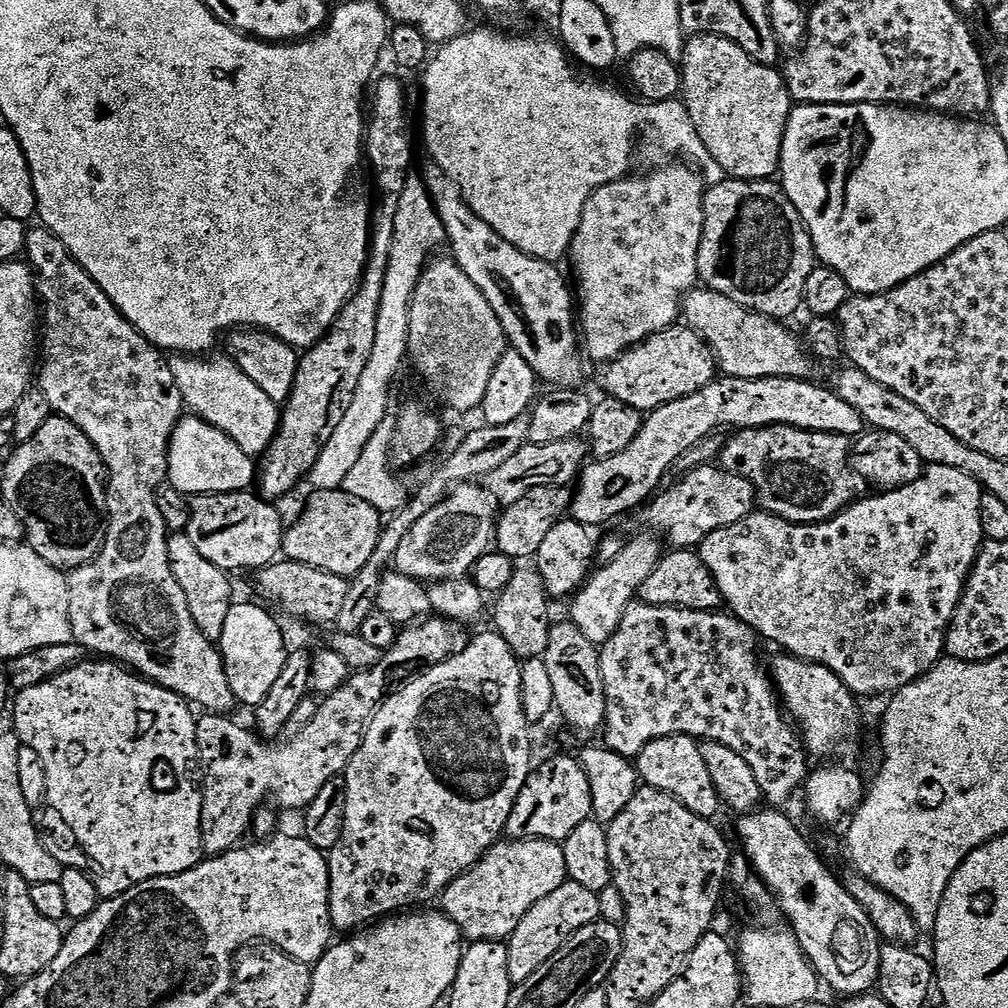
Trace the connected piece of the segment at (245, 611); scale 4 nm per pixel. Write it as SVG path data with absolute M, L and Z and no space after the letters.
M233 603L230 614L226 614L226 626L222 626L218 641L230 690L241 705L250 706L257 706L270 693L290 653L288 648L284 649L284 636L276 625L277 617L267 607L256 604Z

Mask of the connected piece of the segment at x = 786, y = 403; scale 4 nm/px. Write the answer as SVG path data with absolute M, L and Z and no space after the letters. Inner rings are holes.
M724 376L713 380L711 384L707 384L705 388L686 398L678 398L674 402L662 405L661 408L655 408L653 412L643 417L634 442L630 442L630 446L626 446L622 454L614 454L606 460L592 462L588 469L585 467L579 473L578 483L575 485L576 493L572 496L571 519L580 524L595 526L595 524L608 524L615 516L626 515L631 508L638 507L639 509L645 502L651 501L657 489L665 483L664 475L672 467L675 469L680 459L695 444L709 439L719 428L743 430L745 428L773 428L781 424L786 428L800 428L803 432L821 432L849 438L859 437L865 431L866 425L864 419L858 414L858 410L854 410L836 395L835 391L827 387L826 389L815 388L810 381L811 379L808 378L791 380L789 376L771 376L761 380L739 380L733 376Z

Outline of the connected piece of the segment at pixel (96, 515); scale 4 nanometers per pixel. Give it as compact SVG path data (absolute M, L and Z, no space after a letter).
M55 414L30 438L30 442L19 445L17 452L4 468L4 492L2 498L14 510L18 522L24 527L27 547L33 548L38 558L45 560L60 573L71 574L78 568L91 564L104 549L106 513L108 511L108 489L106 469L98 450L65 416Z

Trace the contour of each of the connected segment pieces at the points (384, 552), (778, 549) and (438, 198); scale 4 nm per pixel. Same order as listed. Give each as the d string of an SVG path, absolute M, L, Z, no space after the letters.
M527 412L519 415L513 422L508 422L506 426L492 428L479 426L480 428L468 433L452 456L419 488L417 493L416 491L413 493L397 517L391 517L385 523L381 529L380 540L378 546L375 547L374 554L366 566L349 583L345 605L341 607L341 613L338 614L335 623L335 627L341 635L358 634L364 621L375 611L381 578L395 563L402 539L412 532L414 525L434 506L440 505L453 490L460 488L463 484L487 479L487 476L494 470L498 470L510 458L514 458L518 450L524 448L528 443L531 416L531 413Z
M929 464L923 469L920 479L896 488L893 492L876 494L873 500L864 500L861 504L853 503L831 520L823 520L821 524L791 524L789 520L781 520L763 510L757 511L734 526L726 526L710 534L700 545L698 555L714 578L726 608L728 604L727 611L741 624L748 625L757 637L765 636L770 643L777 644L780 650L791 657L826 667L841 680L853 697L887 697L902 691L919 676L926 675L945 655L944 638L948 623L952 620L960 595L964 593L964 583L968 581L968 573L972 571L972 563L980 553L984 540L980 517L981 495L980 484L974 482L974 478L962 474L962 470Z
M429 167L429 172L424 176L424 184L428 187L428 192L432 195L434 214L442 222L447 247L452 247L451 259L456 261L456 265L463 270L466 278L482 290L486 302L498 316L498 322L502 324L502 330L508 335L508 342L511 351L522 354L526 362L534 370L534 374L544 383L557 384L560 388L568 388L571 384L576 384L580 380L580 360L576 357L578 352L578 324L574 319L574 296L570 289L570 284L560 277L560 272L555 263L536 260L533 256L527 256L524 252L519 252L514 246L503 240L492 232L475 214L470 210L470 206L460 195L459 188L445 172L439 168Z

